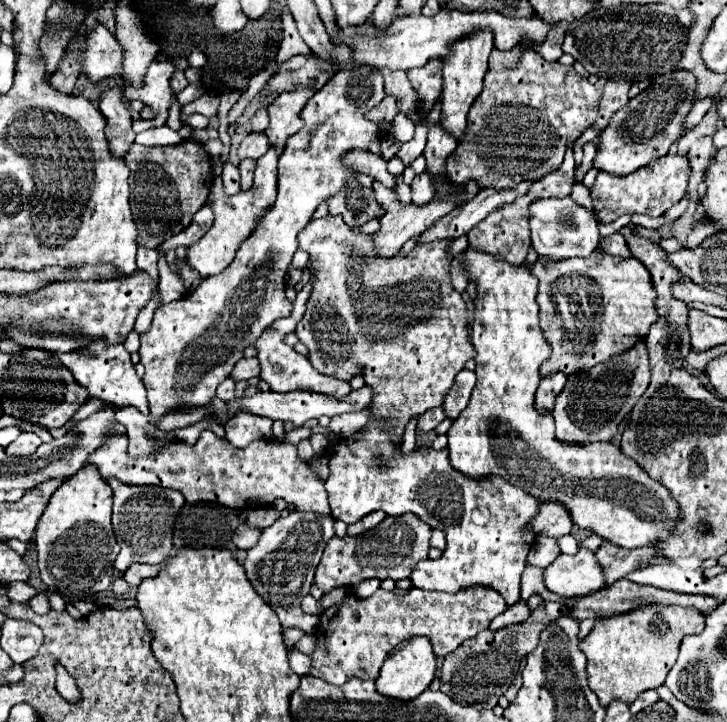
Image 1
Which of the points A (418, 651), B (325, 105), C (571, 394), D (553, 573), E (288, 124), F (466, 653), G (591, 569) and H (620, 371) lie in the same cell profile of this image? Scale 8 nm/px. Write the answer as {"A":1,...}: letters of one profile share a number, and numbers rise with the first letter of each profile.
{"A":1,"B":2,"C":3,"D":4,"E":5,"F":6,"G":4,"H":3}

